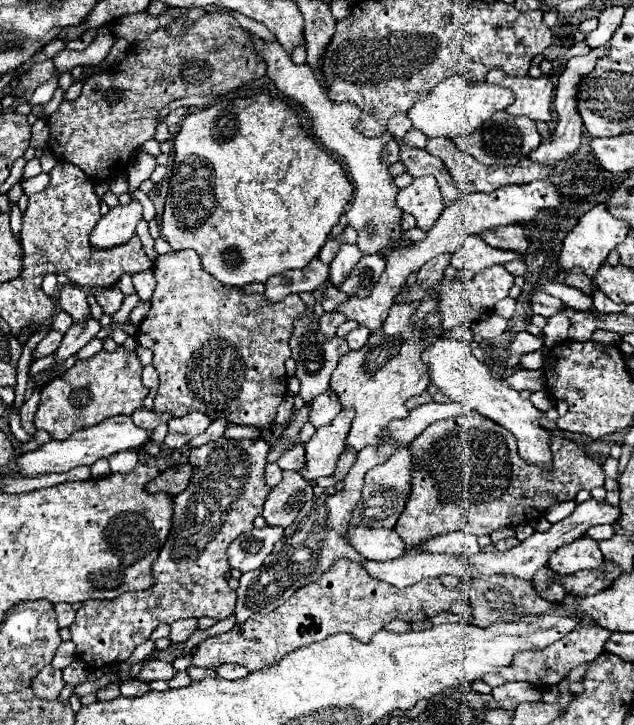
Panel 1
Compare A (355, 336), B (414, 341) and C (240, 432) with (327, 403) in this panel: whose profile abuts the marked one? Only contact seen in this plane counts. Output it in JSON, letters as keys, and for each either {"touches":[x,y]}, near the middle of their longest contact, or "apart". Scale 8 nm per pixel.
{"A":"apart","B":{"touches":[336,398]},"C":"apart"}

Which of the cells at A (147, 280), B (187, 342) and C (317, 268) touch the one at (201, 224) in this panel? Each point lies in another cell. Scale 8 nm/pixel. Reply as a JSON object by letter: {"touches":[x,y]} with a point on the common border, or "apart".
{"A":"apart","B":{"touches":[205,270]},"C":{"touches":[291,269]}}

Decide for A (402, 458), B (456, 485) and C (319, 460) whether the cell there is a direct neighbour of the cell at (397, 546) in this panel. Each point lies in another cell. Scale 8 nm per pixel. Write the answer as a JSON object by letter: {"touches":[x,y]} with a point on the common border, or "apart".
{"A":{"touches":[371,526]},"B":{"touches":[400,537]},"C":"apart"}

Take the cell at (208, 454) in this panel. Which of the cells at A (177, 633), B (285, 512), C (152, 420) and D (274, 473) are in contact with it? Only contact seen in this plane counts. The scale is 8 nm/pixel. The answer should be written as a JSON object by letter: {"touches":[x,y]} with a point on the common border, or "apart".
{"A":{"touches":[184,618]},"B":{"touches":[264,501]},"C":"apart","D":{"touches":[264,476]}}

